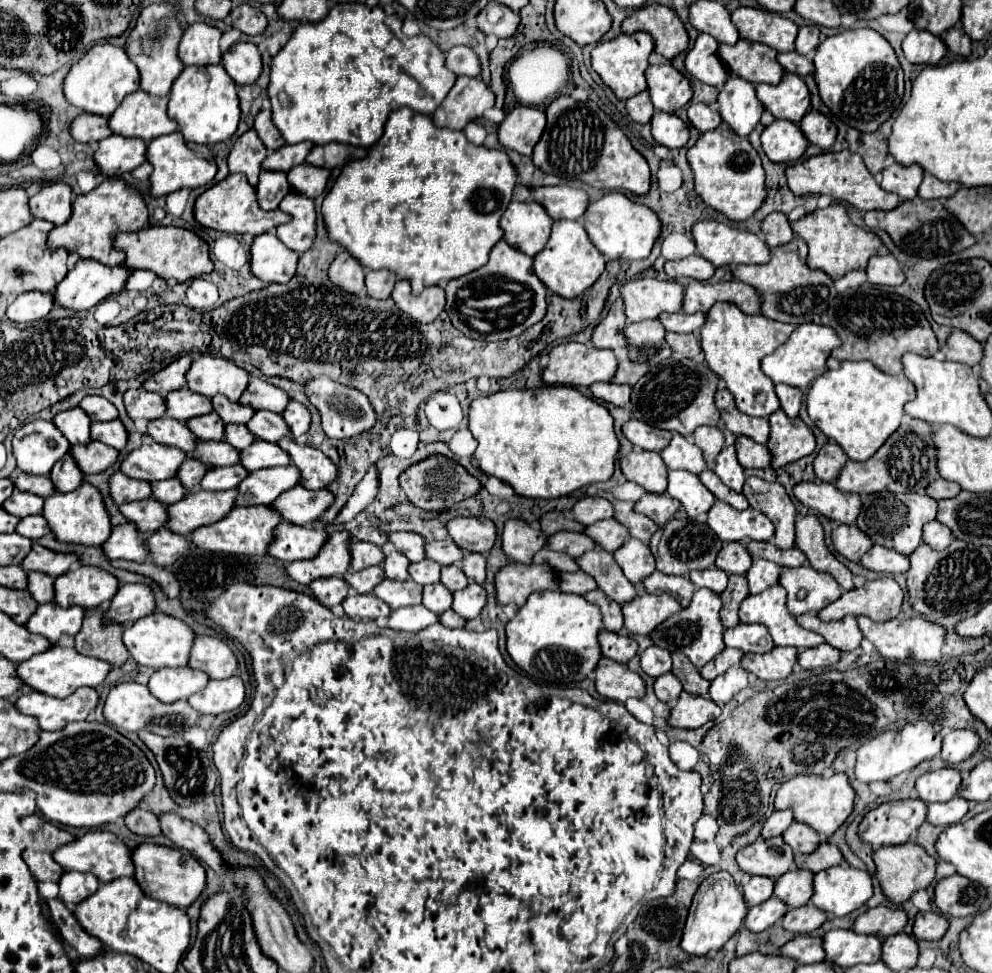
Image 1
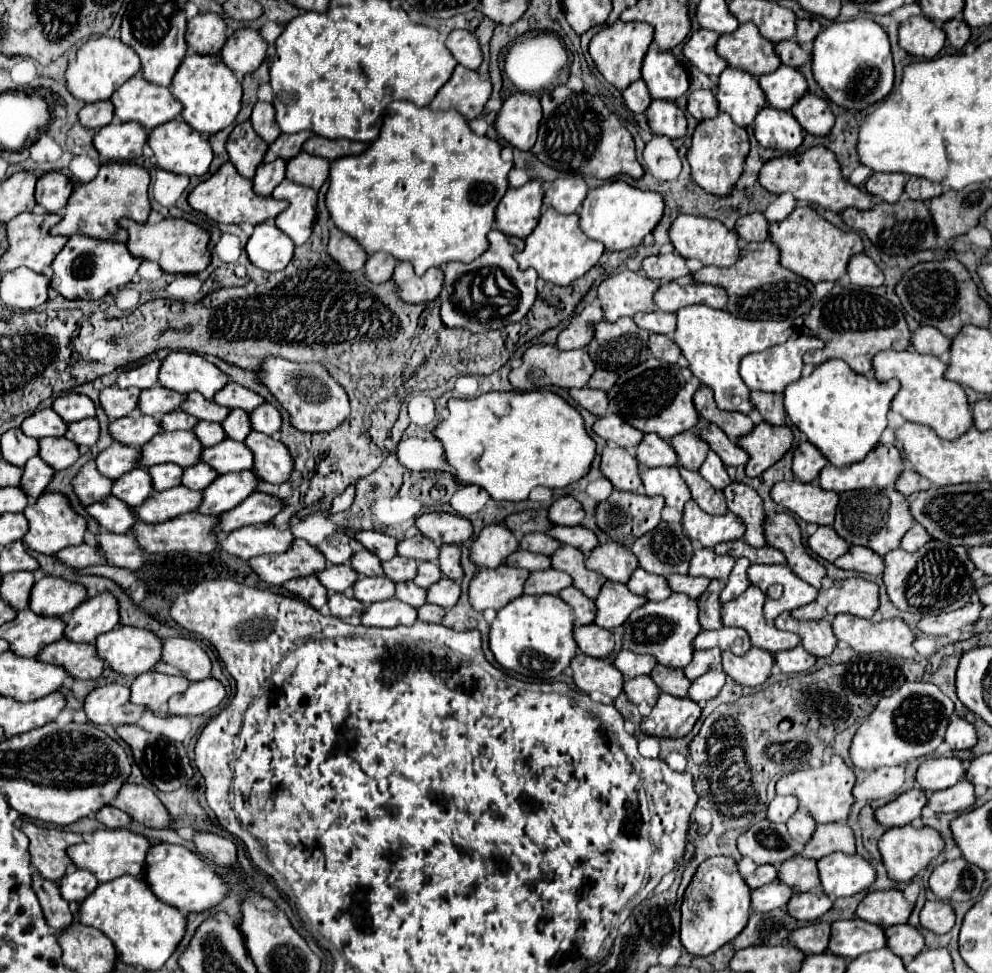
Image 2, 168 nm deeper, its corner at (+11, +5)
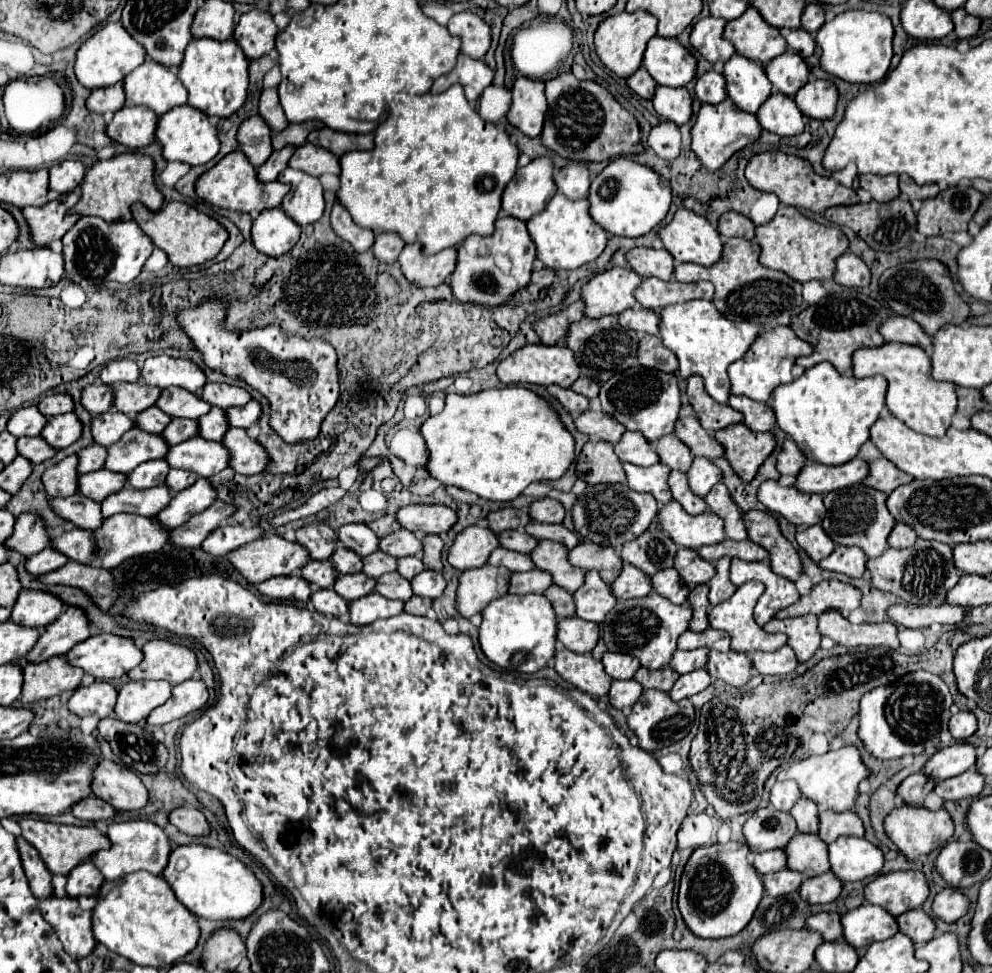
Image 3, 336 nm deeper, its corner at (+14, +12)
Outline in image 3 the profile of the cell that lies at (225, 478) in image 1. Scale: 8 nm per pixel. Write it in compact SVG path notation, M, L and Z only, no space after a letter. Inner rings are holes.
M170 470L164 484L166 484L172 492L180 492L180 490L192 486L196 480L198 480L196 474L186 474L184 470Z

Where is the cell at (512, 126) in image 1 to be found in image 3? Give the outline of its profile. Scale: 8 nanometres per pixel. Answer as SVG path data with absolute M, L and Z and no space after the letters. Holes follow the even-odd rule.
M518 78L512 88L512 106L508 112L510 124L520 128L526 136L536 138L542 132L544 114L546 114L544 82Z

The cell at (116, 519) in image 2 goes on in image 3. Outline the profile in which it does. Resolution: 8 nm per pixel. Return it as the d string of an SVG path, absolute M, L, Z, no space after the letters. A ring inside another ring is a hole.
M72 494L66 498L50 498L50 508L66 522L72 522L82 530L96 530L102 526L102 514L98 514L98 502L90 502L90 498L82 498L82 494Z

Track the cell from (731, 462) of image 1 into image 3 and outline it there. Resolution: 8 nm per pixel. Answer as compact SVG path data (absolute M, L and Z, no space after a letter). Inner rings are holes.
M694 458L692 468L688 470L688 486L692 494L706 496L710 488L722 480L722 470L716 468L708 458Z

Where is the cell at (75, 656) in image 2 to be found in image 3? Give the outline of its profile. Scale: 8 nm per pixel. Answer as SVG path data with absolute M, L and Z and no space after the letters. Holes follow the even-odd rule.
M66 656L50 658L42 662L42 666L24 666L22 674L24 674L24 686L20 702L24 706L32 706L38 700L58 696L66 690L76 690L84 676L82 670L66 666Z

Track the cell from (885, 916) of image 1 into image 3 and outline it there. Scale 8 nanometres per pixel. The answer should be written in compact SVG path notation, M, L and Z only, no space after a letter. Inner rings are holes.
M902 870L880 874L866 886L866 900L870 904L882 906L894 916L900 916L908 910L920 908L930 896L930 888L924 872L920 870Z

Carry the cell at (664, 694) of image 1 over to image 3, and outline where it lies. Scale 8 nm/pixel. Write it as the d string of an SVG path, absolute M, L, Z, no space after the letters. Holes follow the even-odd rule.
M634 680L612 682L610 692L608 692L608 700L614 708L628 710L638 700L638 694L642 694L642 686L638 686L638 682L634 682Z

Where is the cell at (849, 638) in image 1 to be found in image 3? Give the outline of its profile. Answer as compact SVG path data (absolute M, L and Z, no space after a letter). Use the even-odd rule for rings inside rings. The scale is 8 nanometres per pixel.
M814 614L788 618L788 620L776 620L772 618L764 630L766 632L782 632L788 636L788 646L794 650L798 662L806 662L814 656L814 652L820 646L820 634L818 634L818 618Z

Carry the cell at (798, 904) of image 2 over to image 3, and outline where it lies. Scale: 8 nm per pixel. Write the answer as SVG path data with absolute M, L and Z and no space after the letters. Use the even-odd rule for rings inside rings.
M826 872L820 876L806 878L800 886L802 898L806 898L810 904L826 904L832 902L840 896L842 892L842 882L834 876L834 872Z

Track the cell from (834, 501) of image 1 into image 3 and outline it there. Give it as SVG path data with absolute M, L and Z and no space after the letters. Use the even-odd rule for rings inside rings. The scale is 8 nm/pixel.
M766 480L758 490L758 500L770 510L784 516L794 526L812 526L820 524L826 508L822 496L802 494L792 486L784 488L776 480Z

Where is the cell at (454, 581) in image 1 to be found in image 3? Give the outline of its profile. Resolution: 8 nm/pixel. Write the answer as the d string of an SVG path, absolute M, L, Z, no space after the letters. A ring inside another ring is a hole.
M416 556L398 558L396 570L398 570L398 574L402 574L406 580L412 580L412 578L414 578L414 574L418 574L420 570L424 570L424 564L422 564L422 560L420 560L420 558L416 558Z

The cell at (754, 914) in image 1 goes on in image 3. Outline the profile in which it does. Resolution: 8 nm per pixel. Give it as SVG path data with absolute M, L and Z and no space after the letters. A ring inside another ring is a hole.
M784 868L784 870L778 870L774 874L766 874L762 880L764 880L764 886L766 886L766 894L778 896L778 894L796 892L800 888L804 876L796 870Z

